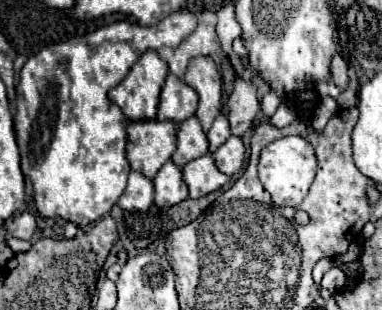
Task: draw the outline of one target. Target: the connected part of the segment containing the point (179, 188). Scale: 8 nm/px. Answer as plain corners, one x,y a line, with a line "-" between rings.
172,161
164,163
154,177
154,189
156,189
156,207
170,207
178,205
180,201
188,199
188,187
182,181
182,171

